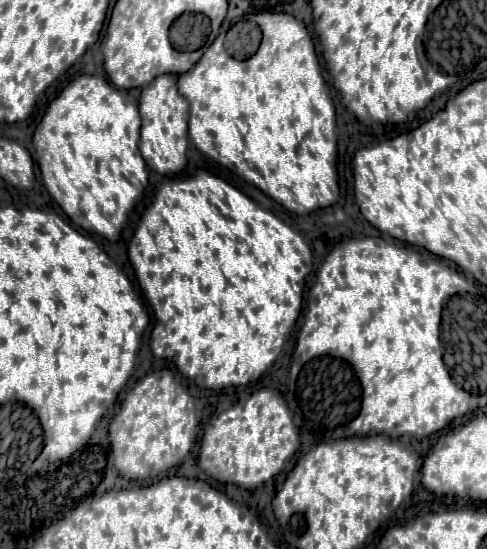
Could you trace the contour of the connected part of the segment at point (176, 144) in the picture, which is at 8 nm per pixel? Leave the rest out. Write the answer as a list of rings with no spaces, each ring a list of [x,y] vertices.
[[[163,75],[163,77],[157,77],[149,87],[145,87],[141,93],[139,111],[141,111],[141,119],[143,119],[139,151],[145,159],[145,163],[161,175],[181,173],[187,167],[189,103],[177,91],[177,77],[175,75]]]

